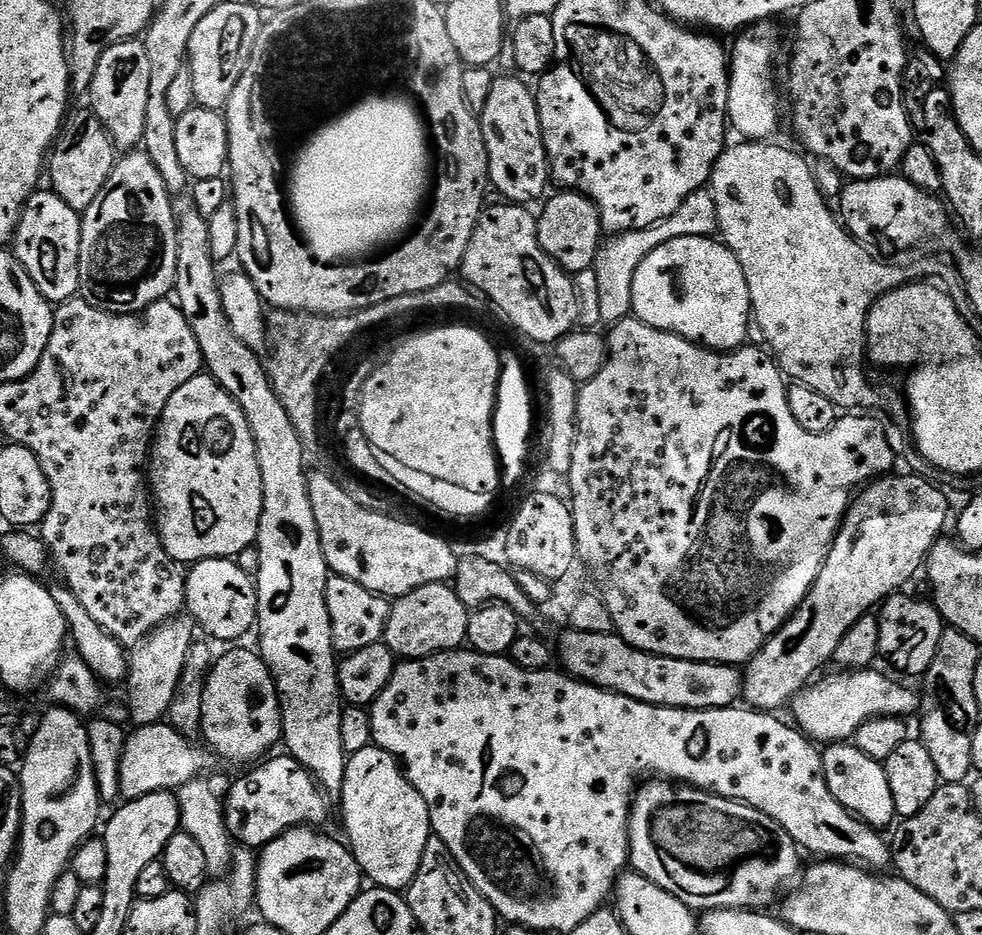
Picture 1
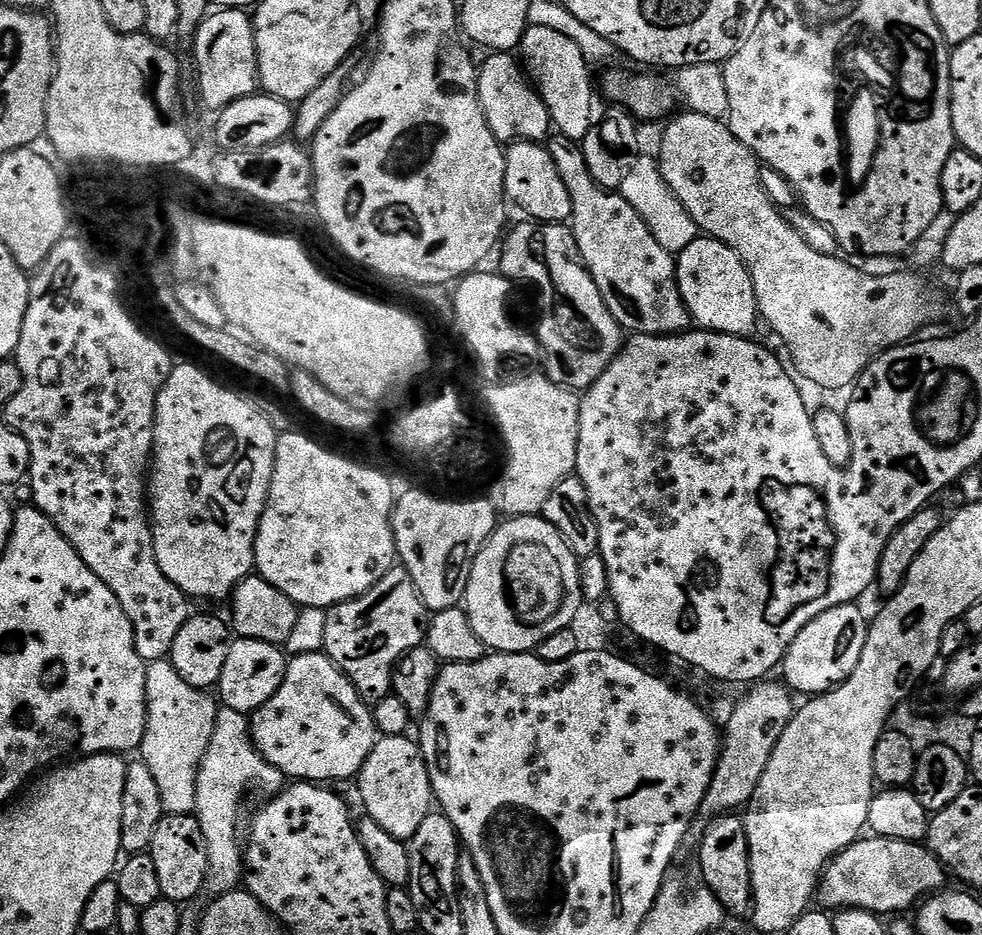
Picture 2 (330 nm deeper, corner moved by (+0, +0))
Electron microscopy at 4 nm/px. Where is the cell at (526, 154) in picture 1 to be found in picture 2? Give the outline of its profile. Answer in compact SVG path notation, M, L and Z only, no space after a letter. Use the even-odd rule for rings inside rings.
M518 140L507 145L504 161L504 190L509 201L512 200L525 212L525 217L542 224L564 224L571 221L572 203L562 177L558 175L558 166L550 158L543 143L530 140Z

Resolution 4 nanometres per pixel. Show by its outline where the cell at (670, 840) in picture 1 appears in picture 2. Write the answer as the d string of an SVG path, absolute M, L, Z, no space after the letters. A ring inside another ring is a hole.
M875 834L867 838L855 840L846 850L828 863L824 875L820 877L818 900L825 909L839 910L842 908L861 908L867 912L875 912L877 916L887 917L887 912L892 914L904 914L907 908L915 909L925 898L941 891L945 887L944 876L946 869L923 843L914 840L895 840Z

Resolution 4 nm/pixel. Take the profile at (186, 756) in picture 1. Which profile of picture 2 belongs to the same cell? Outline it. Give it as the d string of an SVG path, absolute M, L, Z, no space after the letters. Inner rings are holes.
M323 651L293 656L288 660L282 686L256 712L251 713L252 745L270 762L278 766L282 774L292 782L332 782L359 777L370 750L374 750L378 739L372 708L354 690L350 678L338 670L338 666Z

